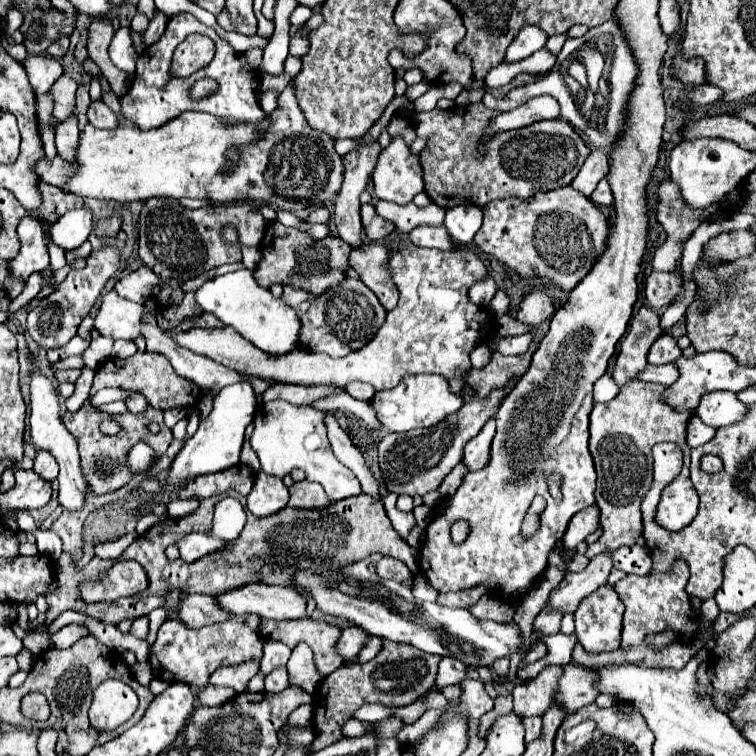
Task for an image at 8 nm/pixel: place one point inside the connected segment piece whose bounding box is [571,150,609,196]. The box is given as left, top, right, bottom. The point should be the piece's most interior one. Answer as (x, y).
(596, 166)

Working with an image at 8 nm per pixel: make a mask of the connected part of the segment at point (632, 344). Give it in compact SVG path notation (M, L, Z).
M641 306L623 336L621 350L615 360L613 380L619 388L635 380L643 370L643 366L647 366L647 352L651 344L657 340L657 336L659 336L659 316L651 308Z

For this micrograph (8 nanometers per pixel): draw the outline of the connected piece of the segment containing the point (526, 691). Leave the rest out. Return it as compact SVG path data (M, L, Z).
M547 665L531 682L515 686L513 712L517 716L541 716L552 703L562 671L559 665Z

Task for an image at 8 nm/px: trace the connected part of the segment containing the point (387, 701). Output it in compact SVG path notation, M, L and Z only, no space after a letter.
M381 640L381 650L377 656L365 664L343 664L339 670L323 678L319 688L313 694L313 732L315 740L309 746L309 752L317 752L327 748L327 744L335 744L343 738L343 724L355 714L363 704L383 704L389 708L401 708L425 692L429 692L435 684L437 664L441 656L427 656L427 652L419 652L419 648L411 648L411 644L395 644L393 640Z

